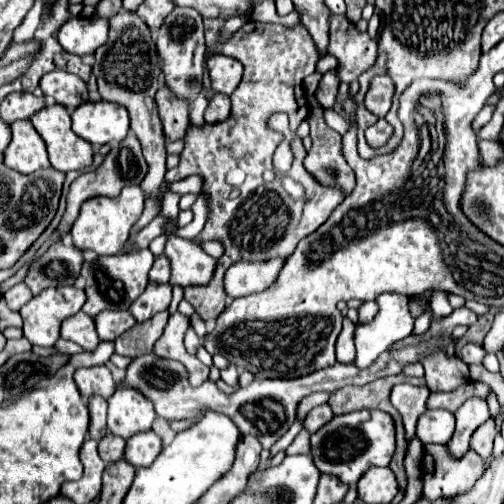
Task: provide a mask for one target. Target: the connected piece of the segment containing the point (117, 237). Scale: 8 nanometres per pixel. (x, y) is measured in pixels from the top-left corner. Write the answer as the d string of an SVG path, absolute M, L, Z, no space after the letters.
M126 186L120 196L116 198L104 198L104 196L96 196L90 198L82 204L80 216L76 218L70 234L72 234L72 242L76 248L80 250L92 250L100 256L104 254L118 254L122 252L130 228L132 224L140 218L144 210L144 192L140 190L140 186Z

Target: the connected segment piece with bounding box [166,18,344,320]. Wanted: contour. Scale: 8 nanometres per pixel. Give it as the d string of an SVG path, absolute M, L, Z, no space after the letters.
M206 18L204 20L204 28L206 28L206 48L210 48L212 52L222 52L228 54L236 60L240 60L244 64L244 78L240 82L240 86L236 88L236 92L232 92L230 100L232 100L232 112L228 116L228 120L224 122L216 122L216 124L190 124L186 136L184 136L184 150L180 154L180 164L172 170L166 172L166 180L168 182L176 182L182 180L190 174L200 174L204 178L204 192L210 194L210 216L208 216L208 224L204 226L204 230L196 236L198 242L204 240L218 240L224 246L224 254L218 258L216 264L216 272L212 276L212 280L206 286L192 286L186 288L184 296L186 300L194 306L194 310L202 316L202 320L208 318L216 318L224 306L226 306L226 292L222 286L222 276L228 270L230 264L240 262L240 260L272 260L272 258L288 258L296 244L312 234L318 226L322 226L326 222L326 218L332 214L332 210L344 200L344 194L336 188L324 188L320 186L302 166L302 160L306 156L306 150L302 146L300 138L294 138L290 142L292 154L294 154L294 162L292 168L286 172L290 178L294 178L296 182L300 182L304 186L304 200L300 200L300 206L292 206L292 198L290 194L282 188L282 184L278 180L274 182L264 182L262 174L264 170L274 170L272 164L272 156L276 146L284 140L284 136L280 132L274 132L266 126L266 120L270 114L274 112L286 112L290 118L290 130L296 130L300 126L302 120L306 120L308 116L308 100L306 100L306 92L302 88L302 80L312 74L316 70L316 62L318 62L318 50L308 34L308 30L304 28L304 24L296 24L292 28L282 26L282 24L264 24L264 22L246 22L242 28L238 28L228 40L222 38L222 26L224 20L216 20L216 18Z

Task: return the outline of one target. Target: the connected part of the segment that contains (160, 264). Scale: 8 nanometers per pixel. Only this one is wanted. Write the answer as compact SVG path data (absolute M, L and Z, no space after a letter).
M162 254L154 260L154 266L150 270L150 280L154 280L154 282L168 282L170 280L170 260L166 254Z

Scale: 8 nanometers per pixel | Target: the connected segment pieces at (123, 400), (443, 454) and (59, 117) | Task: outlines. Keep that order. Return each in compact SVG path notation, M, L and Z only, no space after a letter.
M118 386L108 398L108 430L124 440L132 438L134 434L148 432L154 418L156 414L152 402L138 390Z
M426 444L426 456L434 458L434 474L430 478L424 476L424 498L440 500L440 498L456 498L468 490L472 490L474 482L482 476L482 460L468 448L464 458L452 460L448 456L448 448Z
M52 104L36 112L30 122L48 146L50 164L60 170L84 170L92 164L92 146L70 128L70 114L64 106Z

